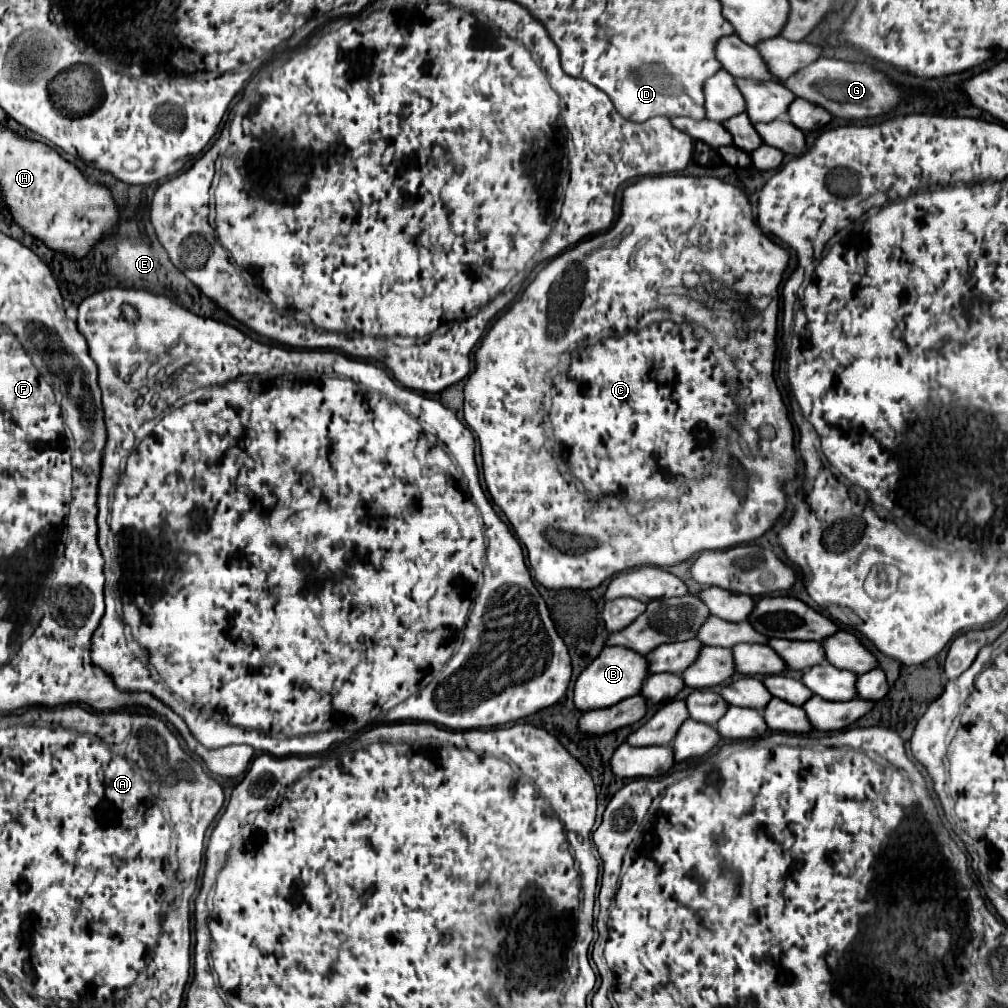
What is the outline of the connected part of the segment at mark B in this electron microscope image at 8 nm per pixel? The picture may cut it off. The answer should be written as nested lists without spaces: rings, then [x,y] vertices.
[[[605,647],[601,655],[579,675],[575,683],[575,697],[573,697],[575,705],[581,711],[611,707],[621,699],[639,695],[641,683],[645,683],[647,677],[649,677],[649,665],[641,653],[629,651],[625,647]]]

